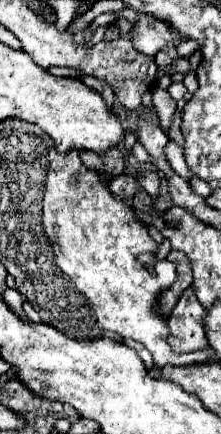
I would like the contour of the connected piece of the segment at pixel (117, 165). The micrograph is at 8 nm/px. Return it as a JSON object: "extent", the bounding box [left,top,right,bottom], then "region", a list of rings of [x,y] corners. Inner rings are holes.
{"extent":[80,147,124,181],"region":[[[112,147],[104,157],[90,153],[90,151],[82,151],[80,157],[88,169],[94,169],[106,181],[122,175],[122,171],[124,171],[124,157],[118,147]]]}

